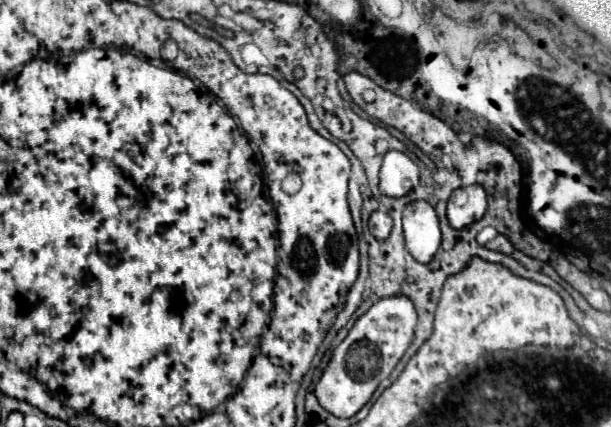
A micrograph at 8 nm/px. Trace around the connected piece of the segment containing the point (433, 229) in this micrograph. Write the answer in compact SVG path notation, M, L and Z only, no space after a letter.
M412 201L404 207L402 221L406 249L418 263L430 263L442 241L434 207L428 201Z

